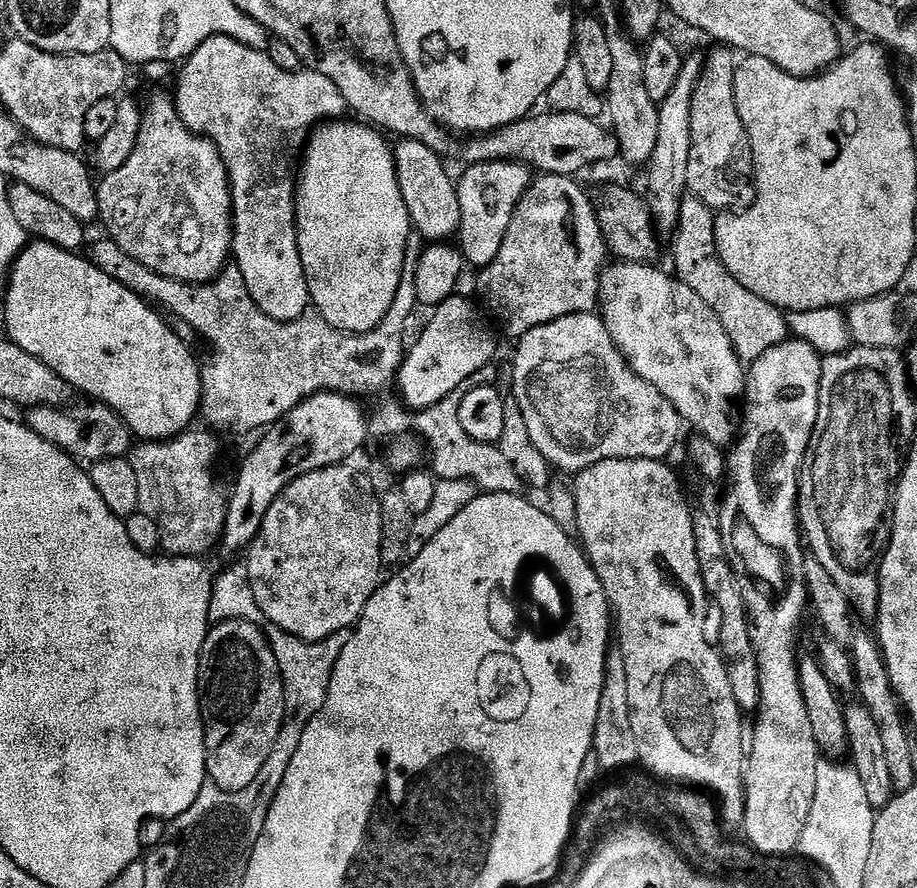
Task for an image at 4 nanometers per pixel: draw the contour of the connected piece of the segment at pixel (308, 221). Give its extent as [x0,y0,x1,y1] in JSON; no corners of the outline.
[296,122,414,330]

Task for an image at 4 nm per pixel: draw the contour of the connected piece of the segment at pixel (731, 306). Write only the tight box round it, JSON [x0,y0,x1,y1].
[680,252,790,365]

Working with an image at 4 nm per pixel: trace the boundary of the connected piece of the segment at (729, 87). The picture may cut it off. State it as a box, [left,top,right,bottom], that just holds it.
[685,46,750,195]

